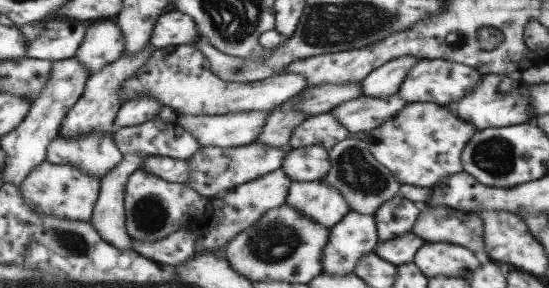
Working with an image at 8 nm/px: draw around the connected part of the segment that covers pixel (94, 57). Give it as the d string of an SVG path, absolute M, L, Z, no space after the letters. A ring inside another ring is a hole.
M103 21L86 31L76 58L87 68L90 76L115 63L126 51L126 37L119 27L119 21Z

